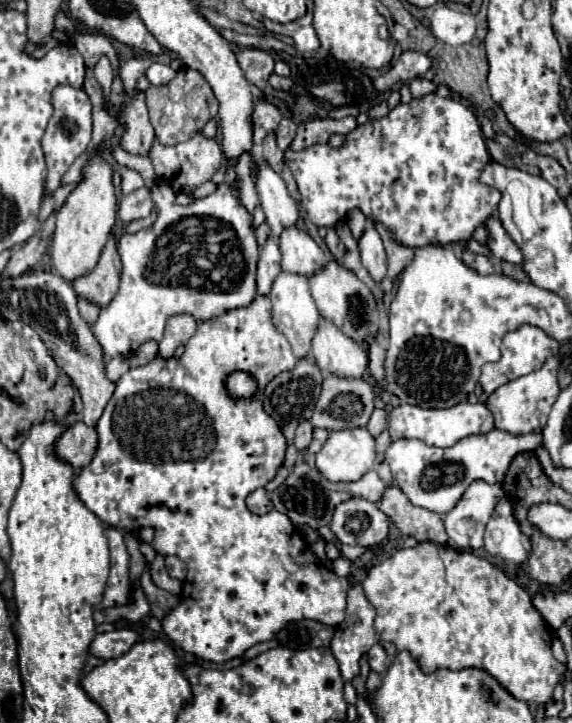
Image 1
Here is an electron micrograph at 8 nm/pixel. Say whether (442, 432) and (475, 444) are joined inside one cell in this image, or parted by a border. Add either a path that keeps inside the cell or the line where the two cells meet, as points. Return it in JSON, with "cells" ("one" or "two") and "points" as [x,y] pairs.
{"cells":"two","points":[[393,442],[400,439],[419,439],[424,441],[426,445],[446,448],[455,445],[464,437],[469,437],[473,434],[489,433],[495,428]]}

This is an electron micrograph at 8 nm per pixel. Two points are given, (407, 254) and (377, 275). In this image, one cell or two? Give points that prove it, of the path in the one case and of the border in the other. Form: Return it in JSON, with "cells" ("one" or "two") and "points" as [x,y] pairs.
{"cells":"two","points":[[373,222],[374,227],[378,230],[378,233],[380,234],[382,241],[384,242],[384,247],[387,253],[387,276]]}

